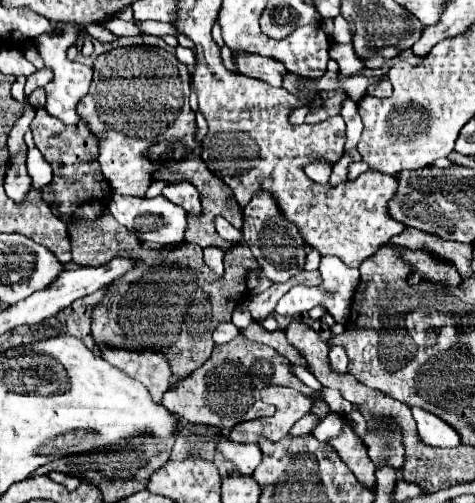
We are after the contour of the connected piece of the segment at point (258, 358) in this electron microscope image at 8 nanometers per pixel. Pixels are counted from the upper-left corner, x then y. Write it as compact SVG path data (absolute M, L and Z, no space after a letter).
M236 336L228 344L214 346L212 356L194 370L194 374L182 380L174 390L168 390L162 398L162 404L174 414L182 416L190 424L216 426L220 432L228 432L242 420L254 420L262 416L272 416L274 406L268 406L260 400L260 390L268 384L286 384L300 392L310 392L292 370L288 370L288 360L280 356L274 348L246 340L246 336Z

